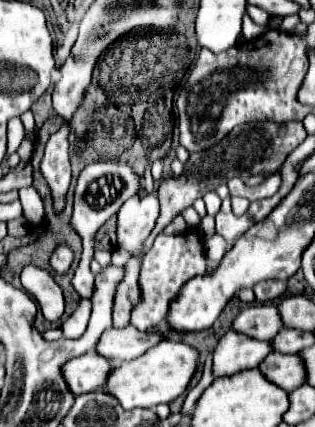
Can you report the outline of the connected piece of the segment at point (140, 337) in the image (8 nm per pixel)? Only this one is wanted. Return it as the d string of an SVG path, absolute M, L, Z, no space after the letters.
M128 324L124 328L104 330L94 352L100 354L102 358L110 360L112 364L120 364L124 360L138 358L140 354L144 354L144 350L152 348L158 342L162 342L160 334L156 334L156 332L140 334L140 330L136 330L132 324Z

